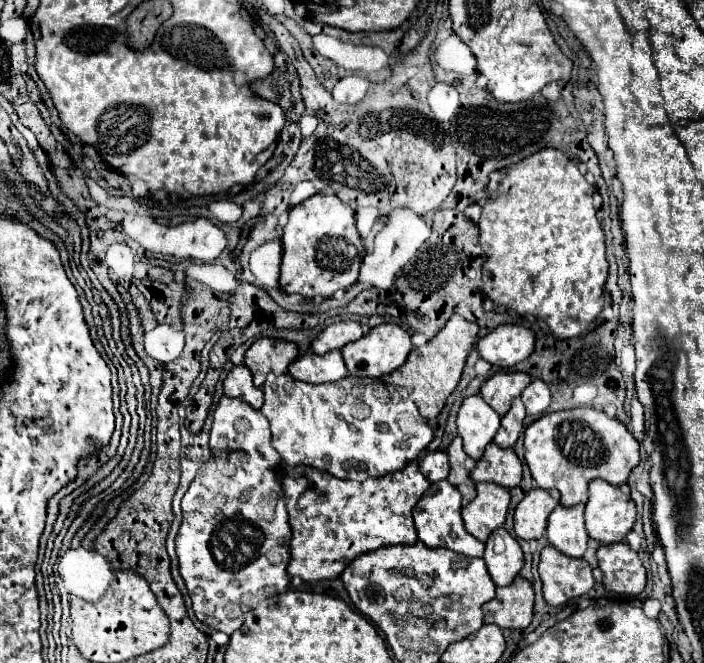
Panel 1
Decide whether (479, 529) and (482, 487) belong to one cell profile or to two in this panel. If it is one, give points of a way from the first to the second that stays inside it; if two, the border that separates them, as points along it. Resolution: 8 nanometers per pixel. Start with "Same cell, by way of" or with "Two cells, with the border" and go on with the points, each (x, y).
Same cell, by way of (478, 503)

